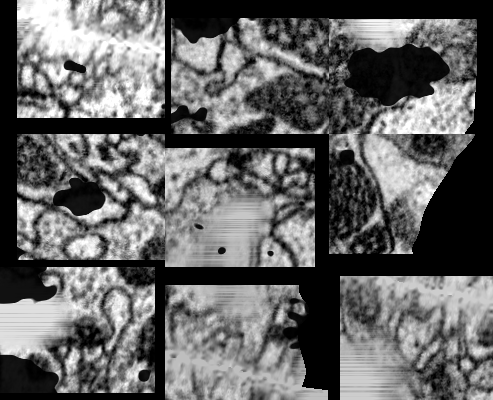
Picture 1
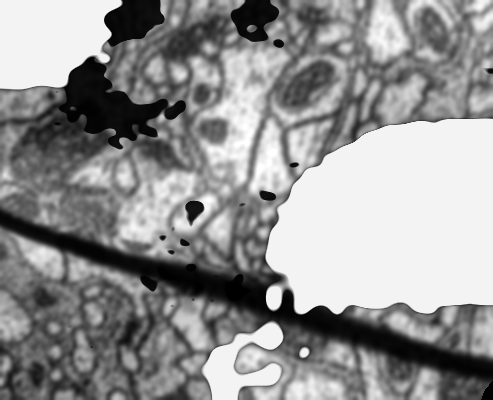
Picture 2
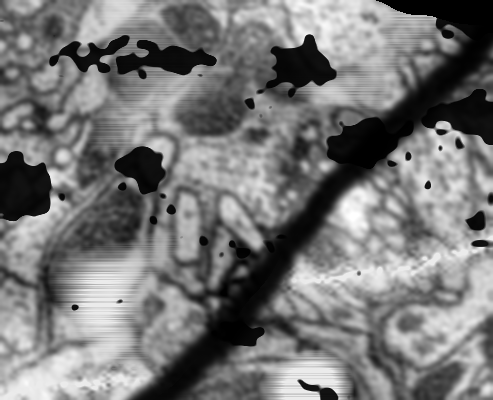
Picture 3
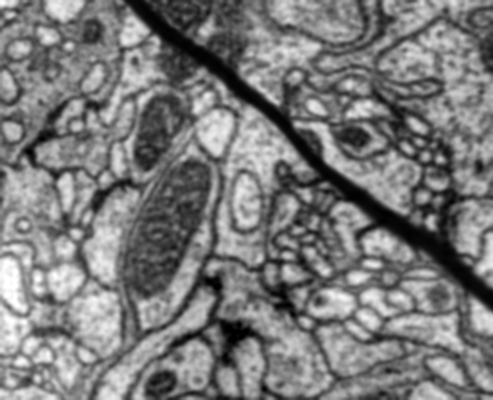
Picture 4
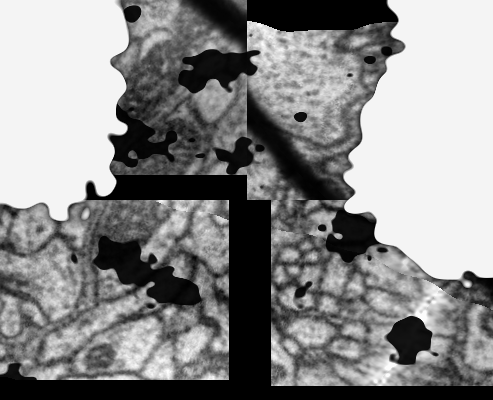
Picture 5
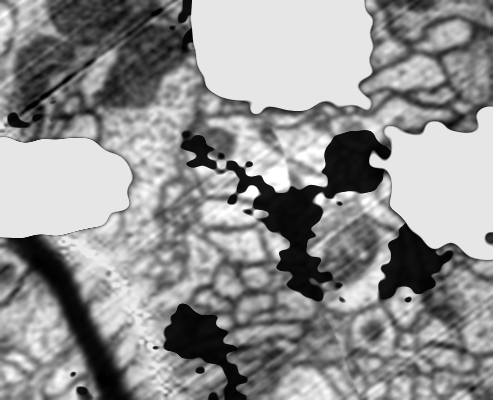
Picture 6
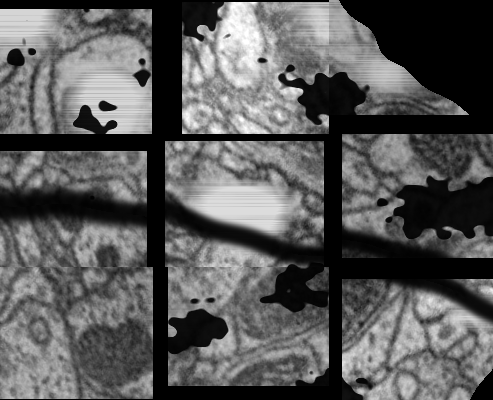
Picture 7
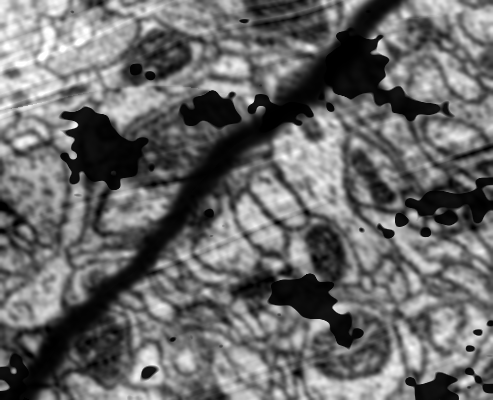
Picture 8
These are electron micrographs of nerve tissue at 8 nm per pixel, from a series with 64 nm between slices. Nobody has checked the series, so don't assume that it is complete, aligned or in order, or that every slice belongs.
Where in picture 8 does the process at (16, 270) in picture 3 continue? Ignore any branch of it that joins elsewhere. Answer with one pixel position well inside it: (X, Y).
(124, 103)

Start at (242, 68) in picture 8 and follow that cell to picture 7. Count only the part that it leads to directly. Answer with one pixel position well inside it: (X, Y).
(204, 369)

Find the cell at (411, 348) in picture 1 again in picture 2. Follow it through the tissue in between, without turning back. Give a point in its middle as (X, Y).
(396, 102)

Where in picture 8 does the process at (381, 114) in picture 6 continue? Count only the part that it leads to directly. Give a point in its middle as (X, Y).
(427, 253)

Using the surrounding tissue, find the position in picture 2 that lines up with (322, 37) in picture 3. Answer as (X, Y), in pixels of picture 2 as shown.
(37, 95)

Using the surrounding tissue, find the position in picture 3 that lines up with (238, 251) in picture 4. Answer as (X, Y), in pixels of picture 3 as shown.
(177, 283)

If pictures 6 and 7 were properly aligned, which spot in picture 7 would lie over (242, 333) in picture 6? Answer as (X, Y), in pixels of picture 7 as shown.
(238, 126)

